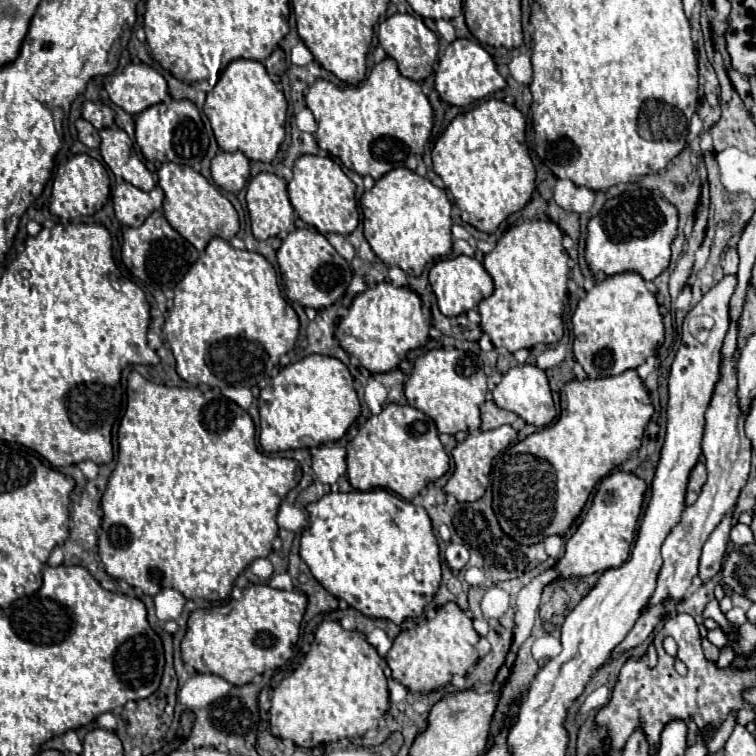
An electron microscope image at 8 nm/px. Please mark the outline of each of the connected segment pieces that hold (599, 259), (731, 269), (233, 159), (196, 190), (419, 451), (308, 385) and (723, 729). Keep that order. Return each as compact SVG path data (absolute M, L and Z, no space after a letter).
M636 188L610 198L600 214L588 222L584 258L588 268L598 276L638 272L646 282L654 280L670 264L670 242L676 236L678 210L664 202L660 192Z
M728 250L724 260L722 260L722 270L726 276L734 276L736 270L738 270L738 254L736 250Z
M218 152L212 160L212 180L218 188L238 194L250 178L248 158L242 152Z
M164 162L158 168L158 186L164 190L164 216L168 224L178 230L198 252L204 252L206 244L212 238L230 240L236 236L240 222L230 200L212 186L200 172L194 172L190 166L180 166L174 162Z
M386 404L380 414L370 416L360 434L348 442L348 480L356 490L384 488L412 500L428 482L440 478L450 468L450 458L438 440L438 430L430 416L408 404Z
M310 354L286 368L270 380L268 388L260 390L260 436L258 442L266 452L280 452L290 448L320 446L324 442L336 442L344 436L348 426L360 416L360 402L354 390L354 380L348 372L348 366L332 356Z
M733 710L708 743L708 754L713 754L724 746L737 723L736 721L737 712Z

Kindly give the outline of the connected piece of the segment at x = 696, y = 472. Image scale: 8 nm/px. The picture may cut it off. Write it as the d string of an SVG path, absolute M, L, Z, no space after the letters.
M700 462L694 466L692 474L690 474L690 482L688 482L688 506L694 504L694 500L698 498L698 492L702 490L702 484L706 484L706 466Z

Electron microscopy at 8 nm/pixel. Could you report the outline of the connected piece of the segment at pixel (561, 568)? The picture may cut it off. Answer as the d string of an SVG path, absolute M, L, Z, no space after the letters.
M616 470L610 476L606 476L598 492L578 524L578 530L574 536L566 542L566 552L558 560L558 578L570 578L570 576L584 576L592 572L602 572L608 568L618 568L626 562L630 556L630 546L634 542L634 534L638 528L638 518L642 512L642 502L646 494L646 482L644 478Z

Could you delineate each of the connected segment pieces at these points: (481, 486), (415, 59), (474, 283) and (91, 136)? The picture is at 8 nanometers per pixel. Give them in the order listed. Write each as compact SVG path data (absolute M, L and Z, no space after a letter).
M500 426L500 428L496 428L496 430L470 434L464 442L456 444L456 448L452 450L454 472L452 472L450 480L446 482L446 486L444 486L442 490L444 490L446 494L452 494L458 502L474 502L474 500L482 498L489 485L492 460L494 460L508 444L512 444L514 440L516 440L516 430L514 430L512 426Z
M394 14L386 18L378 28L378 40L380 46L386 50L386 54L398 62L400 74L416 82L422 82L432 72L440 50L438 36L430 28L426 28L420 18L410 14Z
M456 256L456 258L446 258L438 260L432 270L430 270L430 286L438 298L440 312L444 316L460 316L468 312L470 308L476 308L480 300L488 298L494 292L494 284L490 274L484 270L484 266L470 256Z
M84 118L76 120L76 130L78 130L78 138L82 144L86 144L88 148L98 148L100 146L100 136L98 136L98 130L86 122Z

